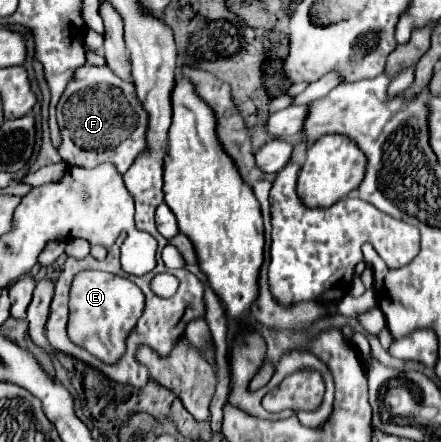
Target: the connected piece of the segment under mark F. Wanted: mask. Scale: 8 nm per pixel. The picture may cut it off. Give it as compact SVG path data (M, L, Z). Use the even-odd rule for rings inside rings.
M83 66L75 70L71 84L59 98L63 104L59 128L59 154L69 166L93 168L101 162L113 162L121 174L129 170L139 152L145 148L147 112L135 96L133 82L121 80L107 66Z

